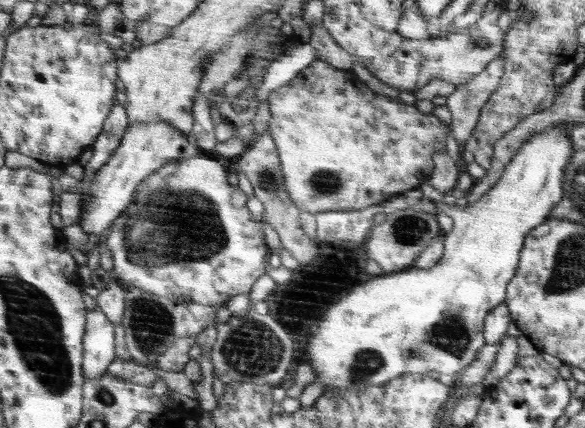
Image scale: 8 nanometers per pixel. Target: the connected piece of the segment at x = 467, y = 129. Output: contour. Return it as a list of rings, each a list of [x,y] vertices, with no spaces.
[[[499,55],[486,66],[484,72],[460,84],[447,96],[446,106],[451,112],[451,128],[456,142],[464,144],[477,125],[482,107],[498,88],[504,72],[504,58]]]

